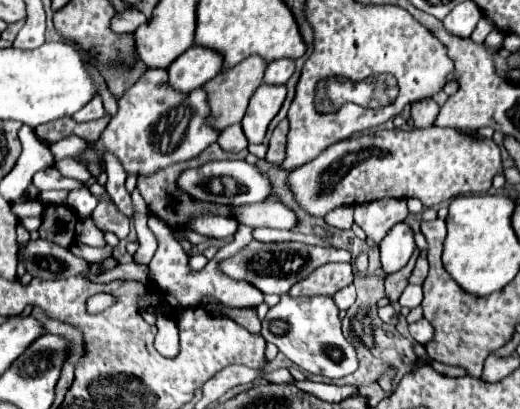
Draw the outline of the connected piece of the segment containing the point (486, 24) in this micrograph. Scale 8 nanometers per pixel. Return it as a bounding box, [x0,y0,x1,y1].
[472,18,494,42]

